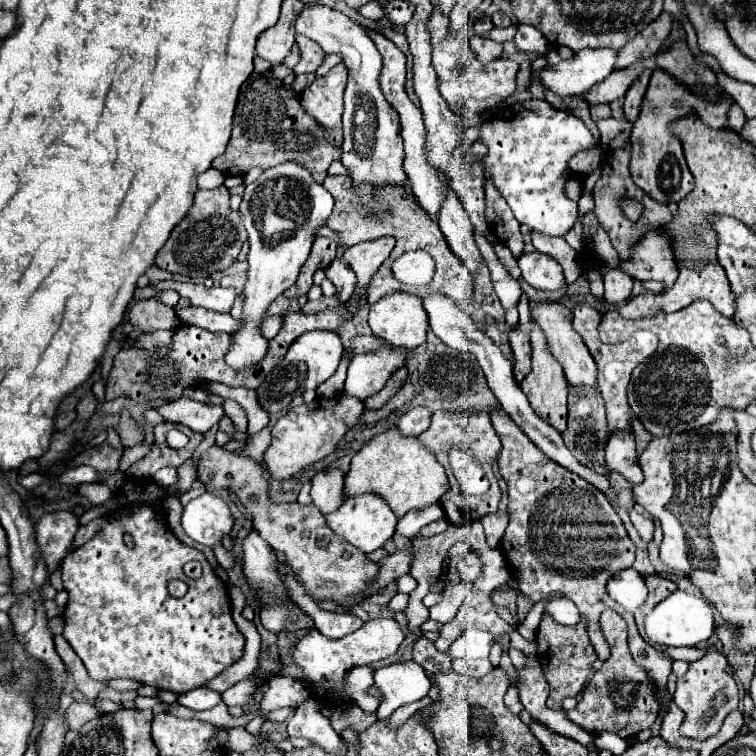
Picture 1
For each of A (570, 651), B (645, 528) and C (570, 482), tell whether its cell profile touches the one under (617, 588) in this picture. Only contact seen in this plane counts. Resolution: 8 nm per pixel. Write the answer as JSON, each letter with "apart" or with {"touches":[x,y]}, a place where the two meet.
{"A":"apart","B":"apart","C":{"touches":[611,597]}}

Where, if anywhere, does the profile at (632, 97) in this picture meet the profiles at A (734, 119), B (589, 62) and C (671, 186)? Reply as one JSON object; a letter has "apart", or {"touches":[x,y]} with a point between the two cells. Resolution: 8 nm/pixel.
{"A":"apart","B":"apart","C":{"touches":[643,97]}}

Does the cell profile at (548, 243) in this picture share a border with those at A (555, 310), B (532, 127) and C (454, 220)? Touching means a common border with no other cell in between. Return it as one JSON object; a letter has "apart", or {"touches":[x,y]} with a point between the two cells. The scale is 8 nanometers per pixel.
{"A":"apart","B":{"touches":[546,234]},"C":"apart"}

